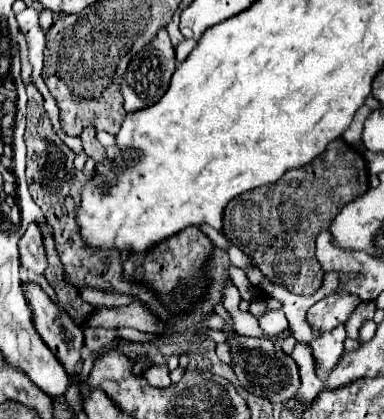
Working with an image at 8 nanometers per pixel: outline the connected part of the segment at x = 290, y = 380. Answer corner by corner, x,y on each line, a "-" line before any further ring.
236,335
230,341
230,347
232,347
232,361
234,361
232,367
236,373
236,379
246,391
266,397
272,403
288,403
300,389
298,365
292,361
292,357
288,357
286,353
276,349
276,345
272,341

